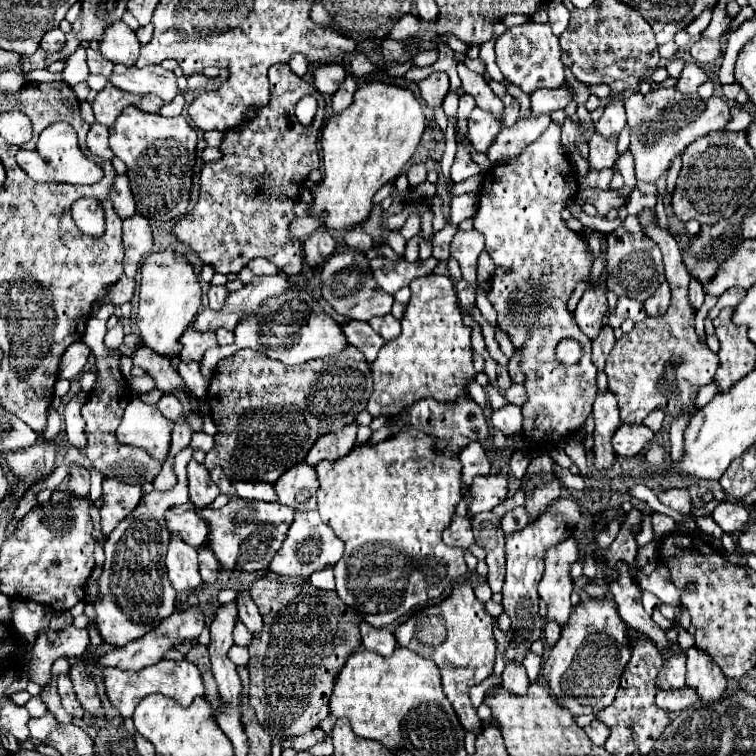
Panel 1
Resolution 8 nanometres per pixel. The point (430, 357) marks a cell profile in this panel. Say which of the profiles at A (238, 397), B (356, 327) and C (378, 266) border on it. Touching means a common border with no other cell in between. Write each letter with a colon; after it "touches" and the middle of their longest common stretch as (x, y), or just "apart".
A: touches (372, 386)
B: touches (378, 353)
C: touches (419, 276)

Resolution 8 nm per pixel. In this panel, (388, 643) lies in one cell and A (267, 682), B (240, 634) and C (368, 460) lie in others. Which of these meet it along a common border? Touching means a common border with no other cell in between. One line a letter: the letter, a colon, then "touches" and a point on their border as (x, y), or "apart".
A: touches (359, 633)
B: apart
C: touches (374, 626)

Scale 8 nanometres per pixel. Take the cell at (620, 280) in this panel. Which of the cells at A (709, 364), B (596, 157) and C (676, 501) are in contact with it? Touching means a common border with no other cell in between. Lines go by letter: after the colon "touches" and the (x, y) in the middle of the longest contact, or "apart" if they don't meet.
A: touches (658, 248)
B: apart
C: apart

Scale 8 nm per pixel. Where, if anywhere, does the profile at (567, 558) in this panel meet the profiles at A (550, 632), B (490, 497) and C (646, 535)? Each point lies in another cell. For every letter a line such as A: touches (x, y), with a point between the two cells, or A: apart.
A: touches (555, 621)
B: apart
C: apart

